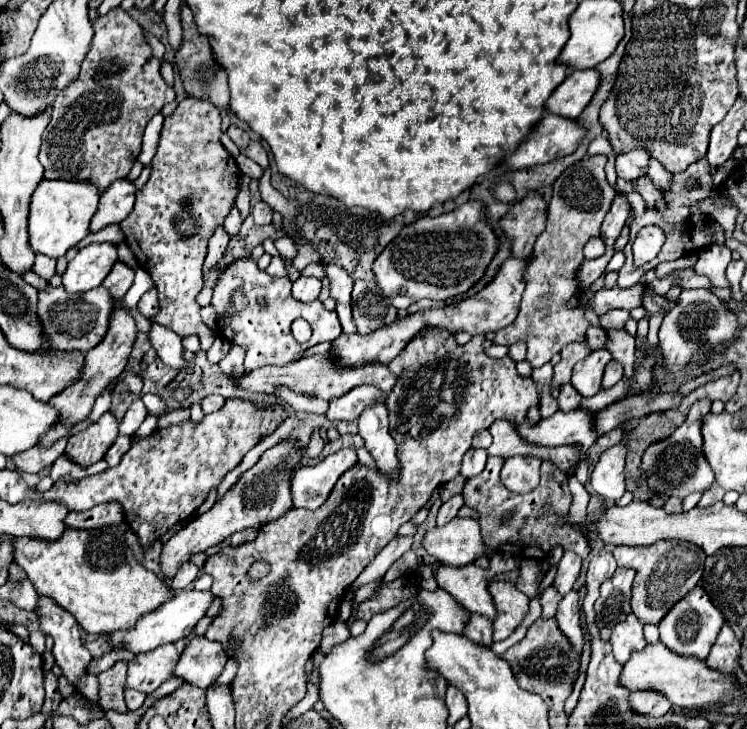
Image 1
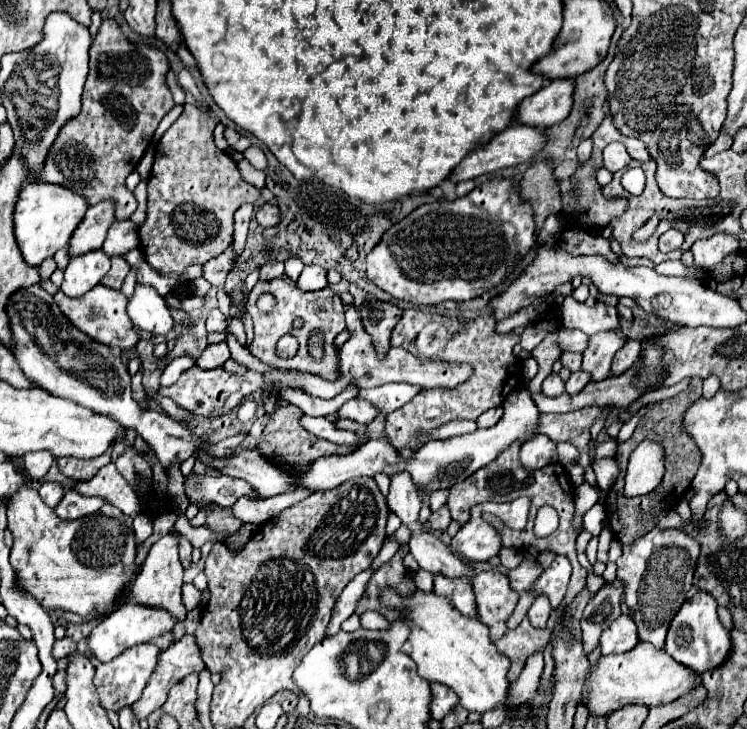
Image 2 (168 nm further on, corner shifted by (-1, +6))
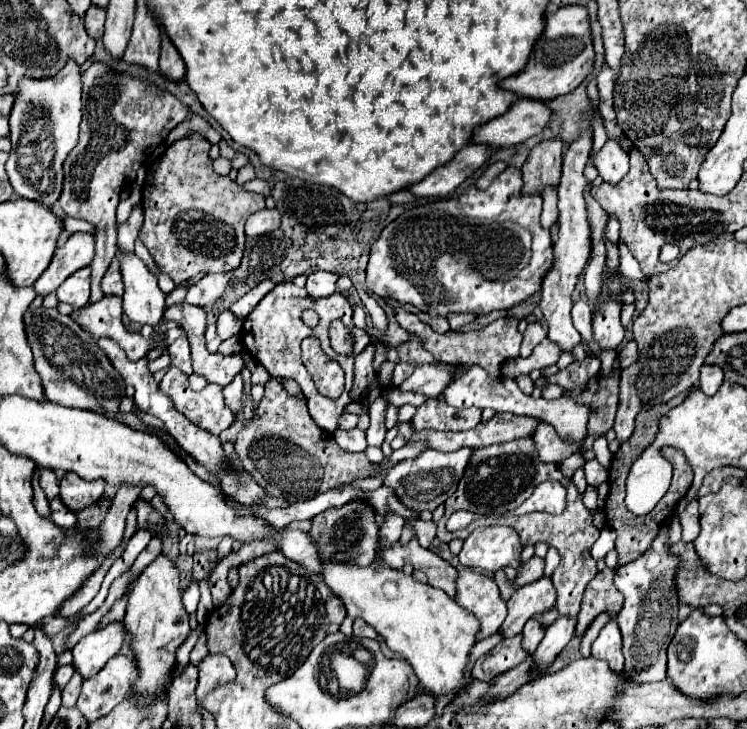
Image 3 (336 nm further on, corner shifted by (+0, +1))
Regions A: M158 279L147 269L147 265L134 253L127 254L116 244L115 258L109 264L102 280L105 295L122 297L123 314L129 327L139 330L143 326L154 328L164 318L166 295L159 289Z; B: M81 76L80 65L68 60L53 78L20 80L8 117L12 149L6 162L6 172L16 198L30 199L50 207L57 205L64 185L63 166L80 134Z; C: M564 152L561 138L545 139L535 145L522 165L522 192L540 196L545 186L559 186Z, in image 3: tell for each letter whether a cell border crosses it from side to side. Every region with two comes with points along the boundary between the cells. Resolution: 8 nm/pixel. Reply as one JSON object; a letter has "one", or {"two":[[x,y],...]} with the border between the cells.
{"A":{"two":[[116,257],[123,284],[122,296]]},"B":"one","C":"one"}

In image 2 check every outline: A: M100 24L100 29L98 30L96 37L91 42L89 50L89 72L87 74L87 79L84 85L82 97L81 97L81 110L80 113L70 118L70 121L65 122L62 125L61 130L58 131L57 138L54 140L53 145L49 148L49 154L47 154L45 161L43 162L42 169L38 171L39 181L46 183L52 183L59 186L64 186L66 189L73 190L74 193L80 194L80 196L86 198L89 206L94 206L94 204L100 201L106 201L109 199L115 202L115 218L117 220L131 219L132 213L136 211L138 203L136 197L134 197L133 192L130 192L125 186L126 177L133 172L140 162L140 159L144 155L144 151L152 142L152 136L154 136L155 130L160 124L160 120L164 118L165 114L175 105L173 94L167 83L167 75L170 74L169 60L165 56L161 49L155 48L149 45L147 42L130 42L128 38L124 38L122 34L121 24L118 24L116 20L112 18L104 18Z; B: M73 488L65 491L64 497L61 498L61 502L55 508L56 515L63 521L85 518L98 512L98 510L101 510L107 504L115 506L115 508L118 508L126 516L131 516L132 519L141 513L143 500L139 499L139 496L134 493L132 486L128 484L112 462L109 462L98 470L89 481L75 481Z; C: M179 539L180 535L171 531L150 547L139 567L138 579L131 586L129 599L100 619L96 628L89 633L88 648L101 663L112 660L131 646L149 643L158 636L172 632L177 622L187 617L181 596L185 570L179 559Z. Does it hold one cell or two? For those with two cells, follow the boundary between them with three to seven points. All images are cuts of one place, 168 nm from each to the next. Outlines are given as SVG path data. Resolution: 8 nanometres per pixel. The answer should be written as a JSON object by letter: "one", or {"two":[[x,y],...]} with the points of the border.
{"A":"one","B":{"two":[[74,488],[83,495],[101,497],[107,503]]},"C":{"two":[[129,599],[145,605],[165,608],[179,620]]}}

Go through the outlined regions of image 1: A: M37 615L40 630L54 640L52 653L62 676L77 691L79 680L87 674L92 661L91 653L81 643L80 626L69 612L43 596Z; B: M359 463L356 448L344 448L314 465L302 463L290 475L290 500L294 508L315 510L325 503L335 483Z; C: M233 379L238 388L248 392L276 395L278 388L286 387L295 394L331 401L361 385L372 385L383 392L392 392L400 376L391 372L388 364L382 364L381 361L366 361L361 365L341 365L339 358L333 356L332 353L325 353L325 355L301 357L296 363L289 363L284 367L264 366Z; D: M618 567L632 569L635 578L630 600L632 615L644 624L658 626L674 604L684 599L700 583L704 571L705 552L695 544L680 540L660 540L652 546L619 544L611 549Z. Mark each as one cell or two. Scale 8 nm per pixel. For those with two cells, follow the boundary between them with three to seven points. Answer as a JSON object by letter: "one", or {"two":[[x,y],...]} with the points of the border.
{"A":"one","B":"one","C":"one","D":"one"}

